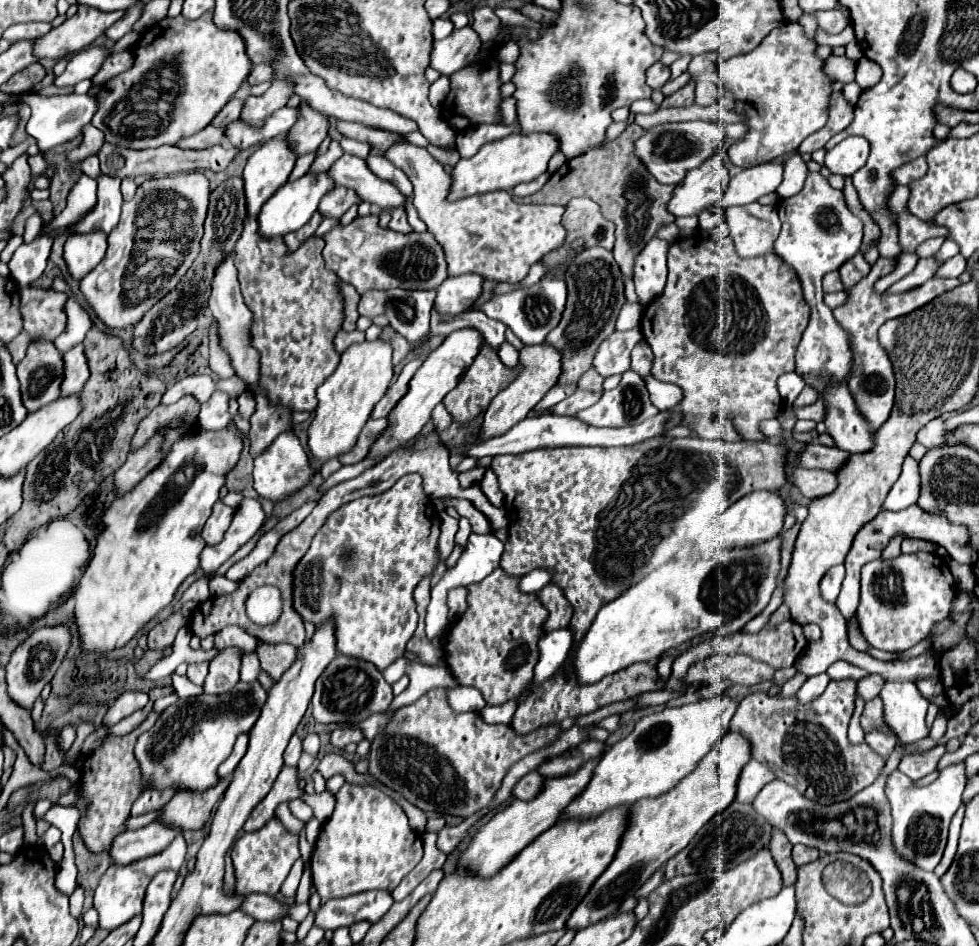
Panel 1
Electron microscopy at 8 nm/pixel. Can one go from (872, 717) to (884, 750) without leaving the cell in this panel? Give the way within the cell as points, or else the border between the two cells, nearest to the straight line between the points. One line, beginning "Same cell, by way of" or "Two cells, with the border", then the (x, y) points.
Two cells, with the border (865, 732), (870, 732), (874, 729), (882, 728), (883, 732), (886, 732), (888, 735), (896, 735)

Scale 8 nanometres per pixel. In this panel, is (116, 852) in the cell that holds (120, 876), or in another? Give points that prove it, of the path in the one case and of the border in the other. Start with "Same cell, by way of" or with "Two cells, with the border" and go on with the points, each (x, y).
Two cells, with the border (113, 864), (129, 865), (134, 861), (138, 861), (138, 859), (144, 859), (144, 857), (150, 857), (150, 855), (162, 852), (179, 834), (183, 834)

